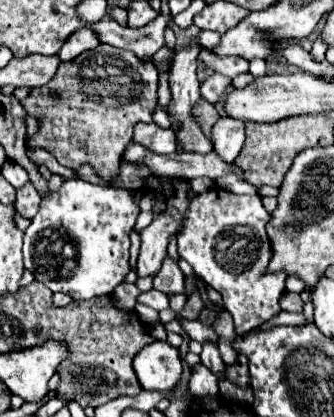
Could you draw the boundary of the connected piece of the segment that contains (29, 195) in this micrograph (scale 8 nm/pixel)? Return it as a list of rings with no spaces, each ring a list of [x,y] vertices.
[[[30,182],[24,184],[22,188],[18,188],[18,194],[16,194],[16,210],[18,210],[20,216],[32,220],[36,216],[38,208],[40,208],[40,202],[42,202],[42,198],[40,198],[40,194],[36,192],[36,188]]]

